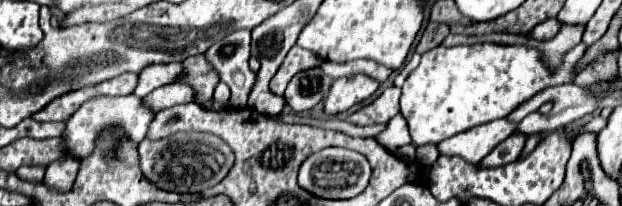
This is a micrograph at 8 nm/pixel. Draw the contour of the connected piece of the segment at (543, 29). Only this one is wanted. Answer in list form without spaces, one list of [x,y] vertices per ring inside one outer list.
[[[546,19],[544,23],[536,25],[528,37],[530,39],[538,39],[538,41],[546,41],[546,39],[552,39],[552,35],[556,35],[556,31],[560,31],[560,23],[556,19]]]

